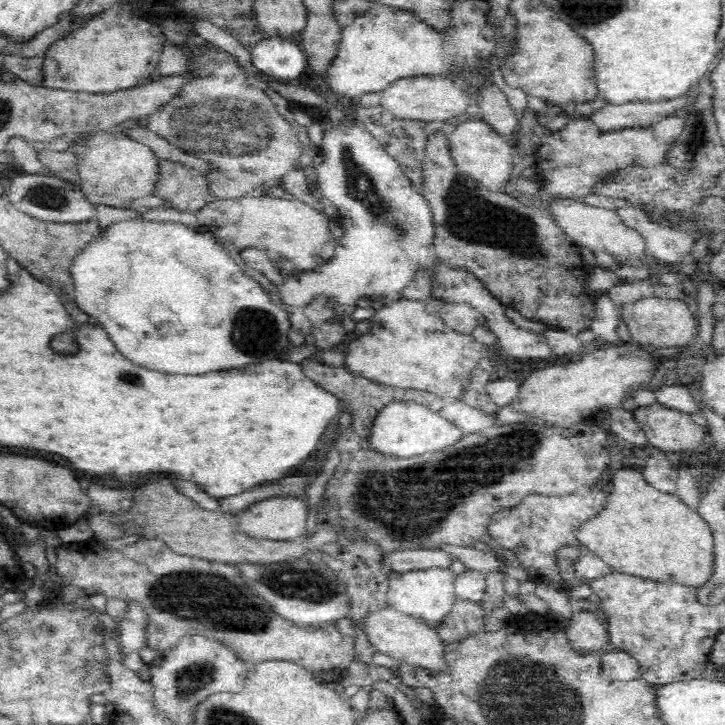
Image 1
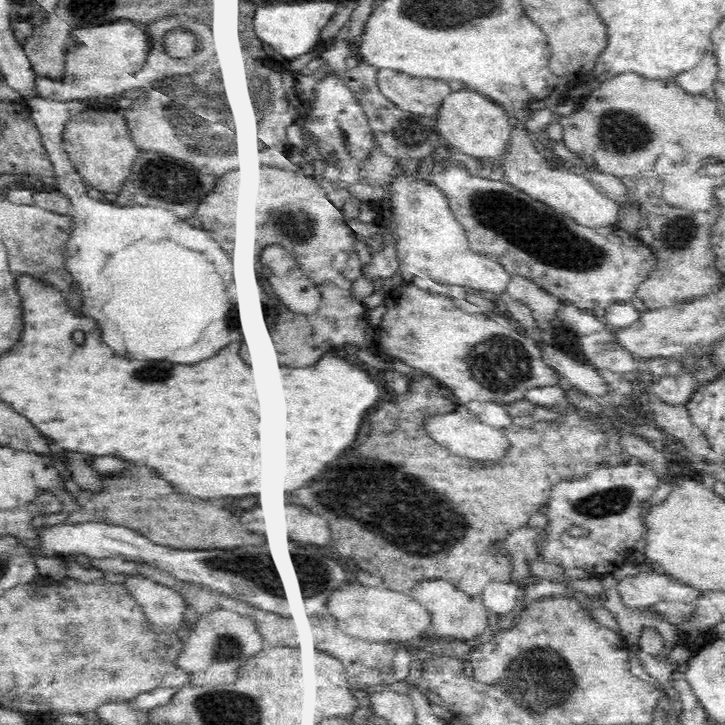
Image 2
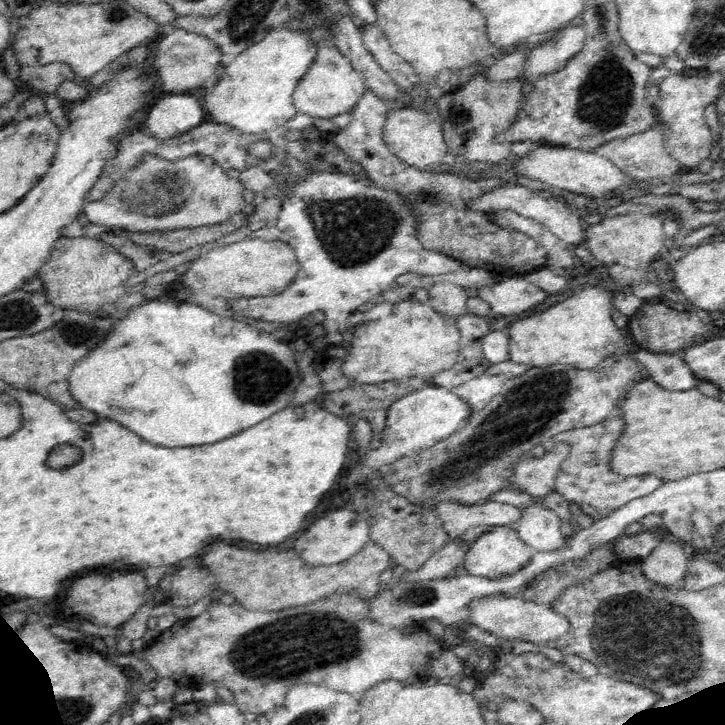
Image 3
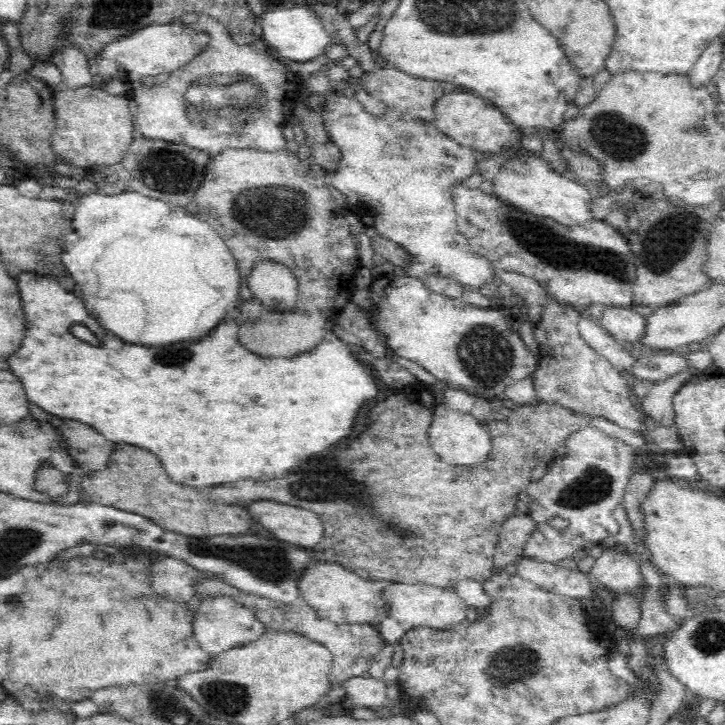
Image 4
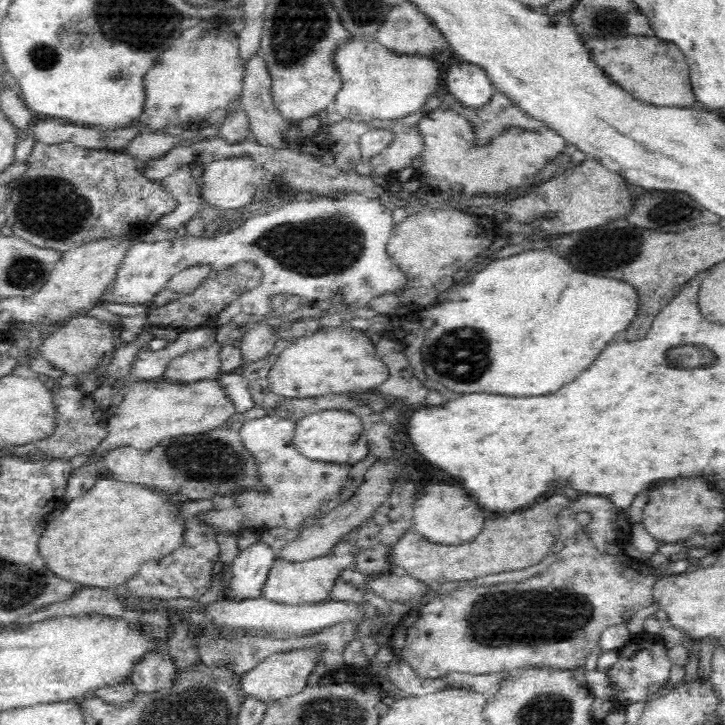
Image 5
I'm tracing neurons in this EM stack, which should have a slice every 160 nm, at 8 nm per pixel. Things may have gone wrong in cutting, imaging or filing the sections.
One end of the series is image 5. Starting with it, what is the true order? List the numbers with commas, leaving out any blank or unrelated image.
5, 3, 1, 2, 4

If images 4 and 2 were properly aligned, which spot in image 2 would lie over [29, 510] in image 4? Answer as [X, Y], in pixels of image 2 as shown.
[19, 518]

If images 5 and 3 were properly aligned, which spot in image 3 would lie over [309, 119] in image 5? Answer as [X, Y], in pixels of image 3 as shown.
[331, 116]

